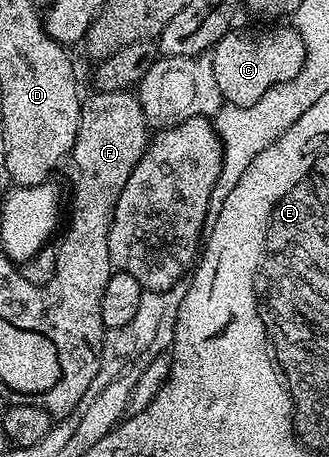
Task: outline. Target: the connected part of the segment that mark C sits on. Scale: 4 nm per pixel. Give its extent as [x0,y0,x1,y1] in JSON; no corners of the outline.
[210,26,306,109]

